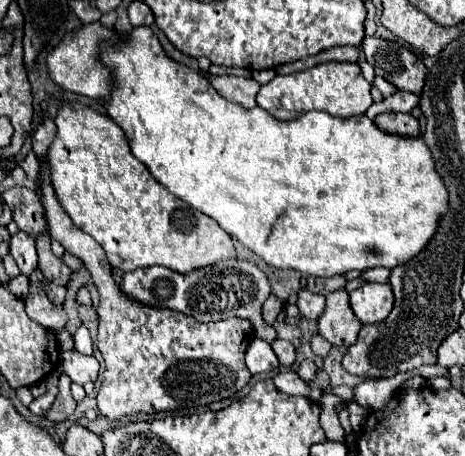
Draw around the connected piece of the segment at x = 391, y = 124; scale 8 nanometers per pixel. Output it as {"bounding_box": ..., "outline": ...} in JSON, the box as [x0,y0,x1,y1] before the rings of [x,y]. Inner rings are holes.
{"bounding_box":[375,114,421,138],"outline":[[[379,114],[375,118],[375,124],[389,134],[395,136],[405,136],[405,138],[417,138],[421,136],[419,132],[419,120],[411,114]]]}

